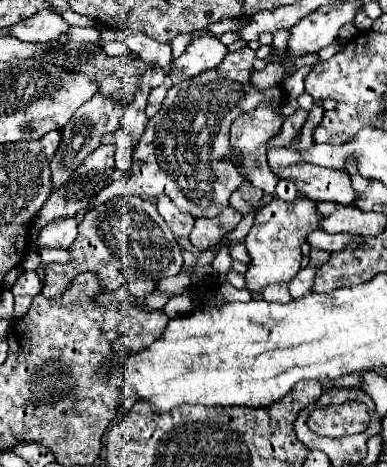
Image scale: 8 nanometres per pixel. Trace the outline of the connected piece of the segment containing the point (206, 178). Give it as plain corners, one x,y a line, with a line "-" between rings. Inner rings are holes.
242,48
234,54
228,54
224,62
218,68
206,70
204,74
180,82
172,86
162,102
160,112
148,120
148,126
144,134
140,136
140,142
134,146
134,166
132,166
132,178
122,176
118,182
112,182
106,186
94,200
92,206
98,206
110,198
116,196
160,196
166,194
174,200
174,204
182,210
192,214
194,218
204,216
204,218
214,218
222,212
222,208
228,204
230,194
242,184
244,176
240,176
240,166
232,162
232,148
230,148
230,126
236,118
242,114
252,112
260,102
268,102
272,106
280,106
284,100
284,92
280,86
270,86
270,88
256,88
250,84
254,66
254,50
252,48

